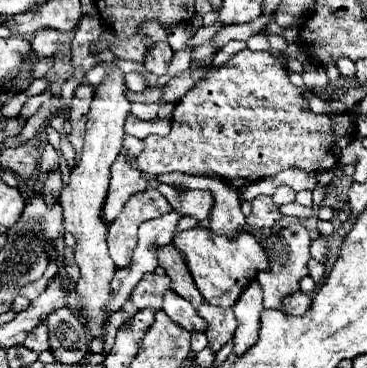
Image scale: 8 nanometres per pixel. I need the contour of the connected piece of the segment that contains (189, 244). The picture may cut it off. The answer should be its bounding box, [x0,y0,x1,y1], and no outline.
[172,228,268,308]

